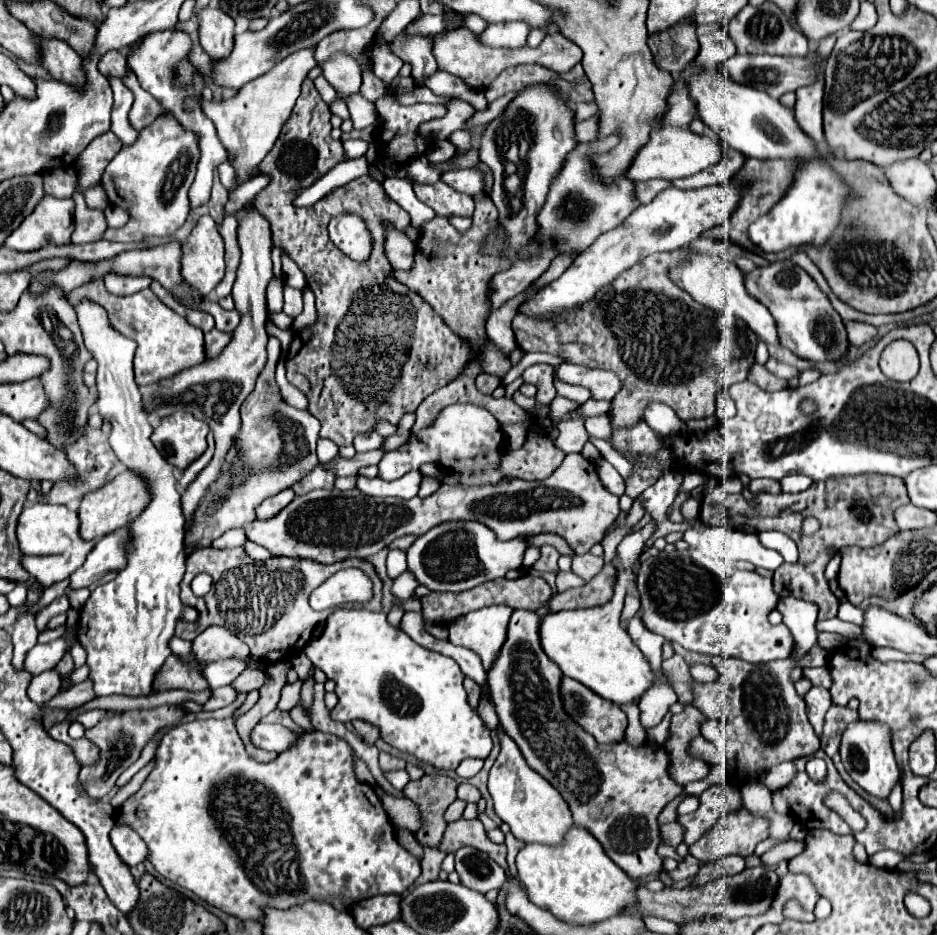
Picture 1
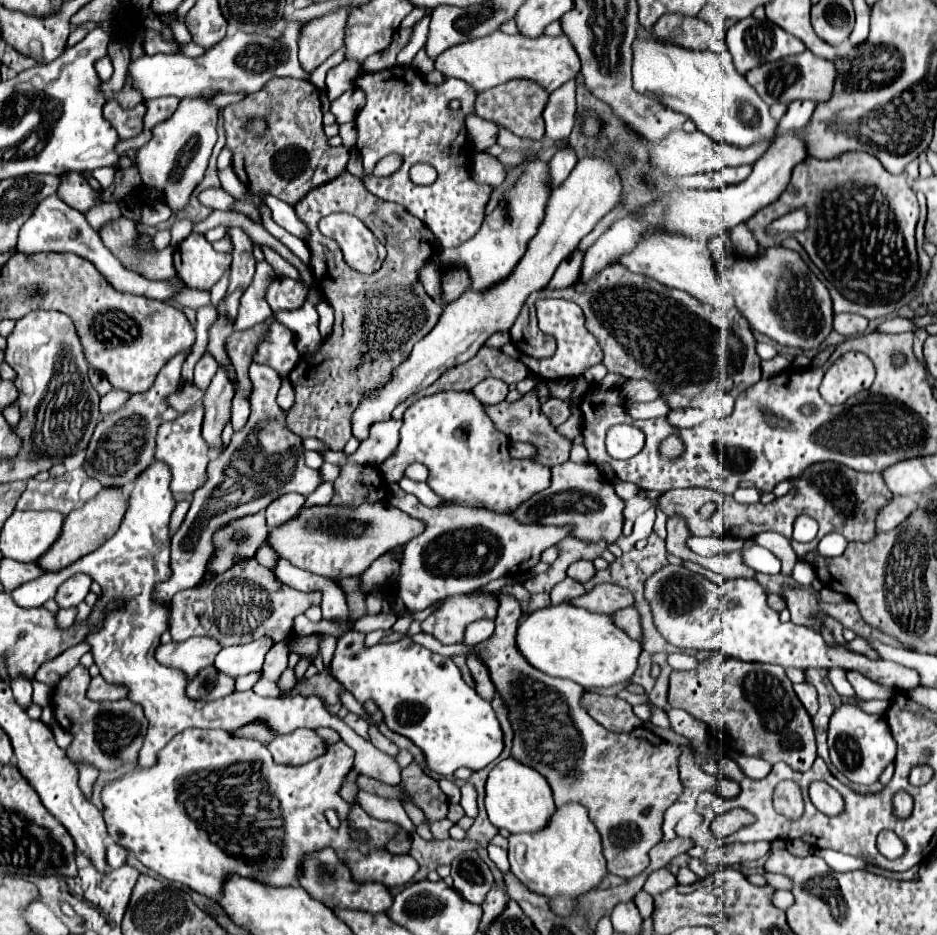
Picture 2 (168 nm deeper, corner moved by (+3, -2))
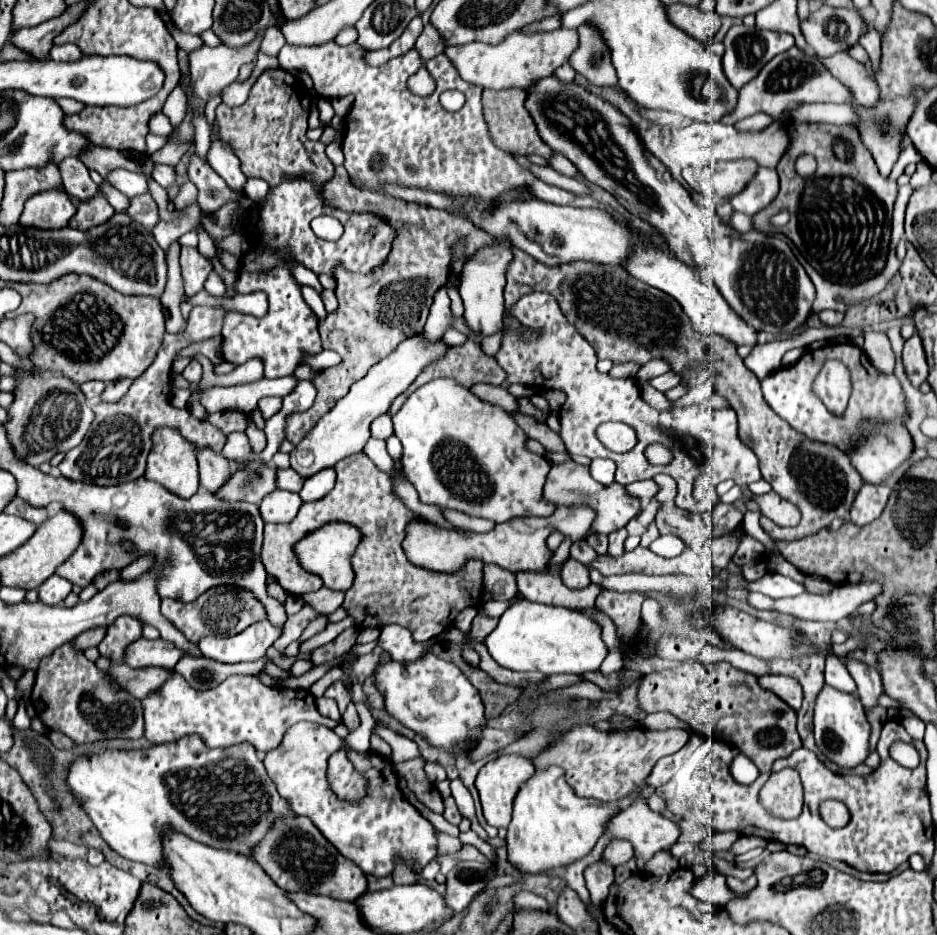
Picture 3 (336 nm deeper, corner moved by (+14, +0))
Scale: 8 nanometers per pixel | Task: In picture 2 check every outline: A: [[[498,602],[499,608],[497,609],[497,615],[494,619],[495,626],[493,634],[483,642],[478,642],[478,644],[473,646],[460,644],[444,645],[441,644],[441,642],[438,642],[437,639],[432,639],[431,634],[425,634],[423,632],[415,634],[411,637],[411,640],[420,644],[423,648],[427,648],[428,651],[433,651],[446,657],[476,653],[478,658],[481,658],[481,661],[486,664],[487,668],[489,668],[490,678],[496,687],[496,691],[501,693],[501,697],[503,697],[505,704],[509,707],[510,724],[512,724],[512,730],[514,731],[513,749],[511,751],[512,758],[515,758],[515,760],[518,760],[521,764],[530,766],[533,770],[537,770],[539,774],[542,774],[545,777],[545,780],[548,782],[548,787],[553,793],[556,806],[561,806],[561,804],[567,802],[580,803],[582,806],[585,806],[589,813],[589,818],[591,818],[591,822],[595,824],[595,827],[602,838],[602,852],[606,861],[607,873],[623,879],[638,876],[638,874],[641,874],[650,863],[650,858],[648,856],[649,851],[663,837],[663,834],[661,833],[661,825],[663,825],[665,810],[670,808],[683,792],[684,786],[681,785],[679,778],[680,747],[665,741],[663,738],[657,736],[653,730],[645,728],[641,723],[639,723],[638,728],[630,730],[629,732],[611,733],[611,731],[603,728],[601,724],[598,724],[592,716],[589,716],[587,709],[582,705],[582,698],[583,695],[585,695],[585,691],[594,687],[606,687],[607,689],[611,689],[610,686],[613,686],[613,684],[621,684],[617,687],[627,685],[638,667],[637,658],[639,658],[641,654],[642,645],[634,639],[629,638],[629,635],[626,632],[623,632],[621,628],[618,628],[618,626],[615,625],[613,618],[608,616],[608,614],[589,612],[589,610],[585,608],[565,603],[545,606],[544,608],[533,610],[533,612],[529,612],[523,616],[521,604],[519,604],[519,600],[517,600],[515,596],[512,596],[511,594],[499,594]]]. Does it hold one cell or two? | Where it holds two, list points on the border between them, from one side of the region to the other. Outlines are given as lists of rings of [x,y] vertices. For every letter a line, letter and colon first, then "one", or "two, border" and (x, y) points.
A: two, border (523, 616), (514, 635), (515, 646), (520, 655), (547, 675), (567, 678), (587, 689)

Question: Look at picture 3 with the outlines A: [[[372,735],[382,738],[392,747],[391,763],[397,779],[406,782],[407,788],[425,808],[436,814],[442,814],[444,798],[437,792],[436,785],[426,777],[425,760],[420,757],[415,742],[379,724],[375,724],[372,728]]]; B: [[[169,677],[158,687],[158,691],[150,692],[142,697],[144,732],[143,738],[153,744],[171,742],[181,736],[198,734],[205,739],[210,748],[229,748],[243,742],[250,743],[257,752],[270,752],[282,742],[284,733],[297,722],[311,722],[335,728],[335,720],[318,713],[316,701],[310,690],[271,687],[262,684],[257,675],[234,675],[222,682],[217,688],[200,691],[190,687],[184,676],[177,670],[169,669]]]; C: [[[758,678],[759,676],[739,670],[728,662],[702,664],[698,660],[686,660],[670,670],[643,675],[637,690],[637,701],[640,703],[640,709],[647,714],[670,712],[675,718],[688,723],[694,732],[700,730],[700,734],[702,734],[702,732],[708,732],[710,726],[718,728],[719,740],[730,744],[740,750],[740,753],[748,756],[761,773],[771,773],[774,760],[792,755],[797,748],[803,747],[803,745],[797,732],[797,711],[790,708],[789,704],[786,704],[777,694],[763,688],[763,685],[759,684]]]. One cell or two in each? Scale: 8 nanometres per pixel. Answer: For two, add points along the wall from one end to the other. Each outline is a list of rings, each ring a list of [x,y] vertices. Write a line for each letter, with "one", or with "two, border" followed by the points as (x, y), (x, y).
A: two, border (419, 756), (405, 760), (392, 763)
B: one
C: one

